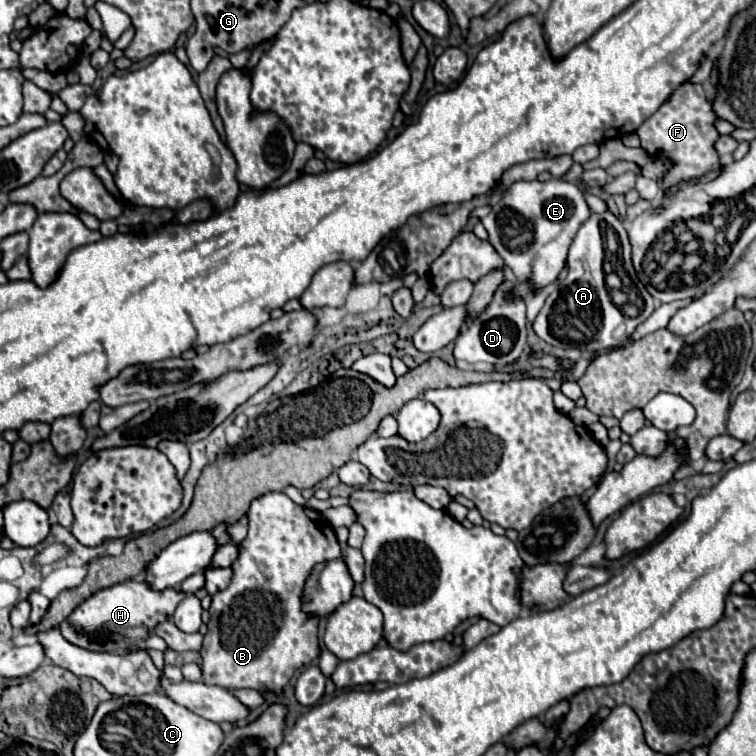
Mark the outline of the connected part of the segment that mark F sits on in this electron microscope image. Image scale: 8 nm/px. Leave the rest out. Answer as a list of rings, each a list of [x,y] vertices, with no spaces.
[[[682,83],[662,107],[638,127],[640,147],[650,157],[664,157],[672,163],[670,171],[662,179],[662,189],[672,187],[672,183],[692,183],[700,175],[720,169],[720,155],[716,151],[716,141],[720,137],[716,123],[718,115],[712,111],[712,101],[706,97],[706,91],[700,83]]]

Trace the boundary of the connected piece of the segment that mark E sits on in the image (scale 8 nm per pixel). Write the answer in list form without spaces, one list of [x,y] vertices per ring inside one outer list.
[[[550,179],[546,183],[518,181],[508,187],[504,199],[500,199],[480,221],[488,231],[490,245],[500,253],[514,277],[532,283],[538,293],[554,283],[568,265],[568,247],[572,245],[580,223],[584,223],[590,213],[584,193],[574,183],[560,179]]]

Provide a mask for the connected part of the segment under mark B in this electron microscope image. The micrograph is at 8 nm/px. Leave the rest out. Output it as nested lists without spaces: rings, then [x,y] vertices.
[[[282,491],[264,493],[252,501],[252,507],[248,511],[250,529],[246,539],[242,541],[242,551],[238,559],[232,563],[232,583],[224,591],[212,595],[208,633],[204,635],[204,643],[200,649],[202,675],[206,683],[214,683],[224,689],[250,687],[260,691],[262,687],[272,687],[280,693],[292,673],[298,667],[310,663],[320,653],[318,623],[316,619],[308,619],[302,613],[302,585],[316,563],[332,561],[342,553],[334,529],[326,521],[314,521],[312,517],[322,515],[310,507],[296,505]]]

